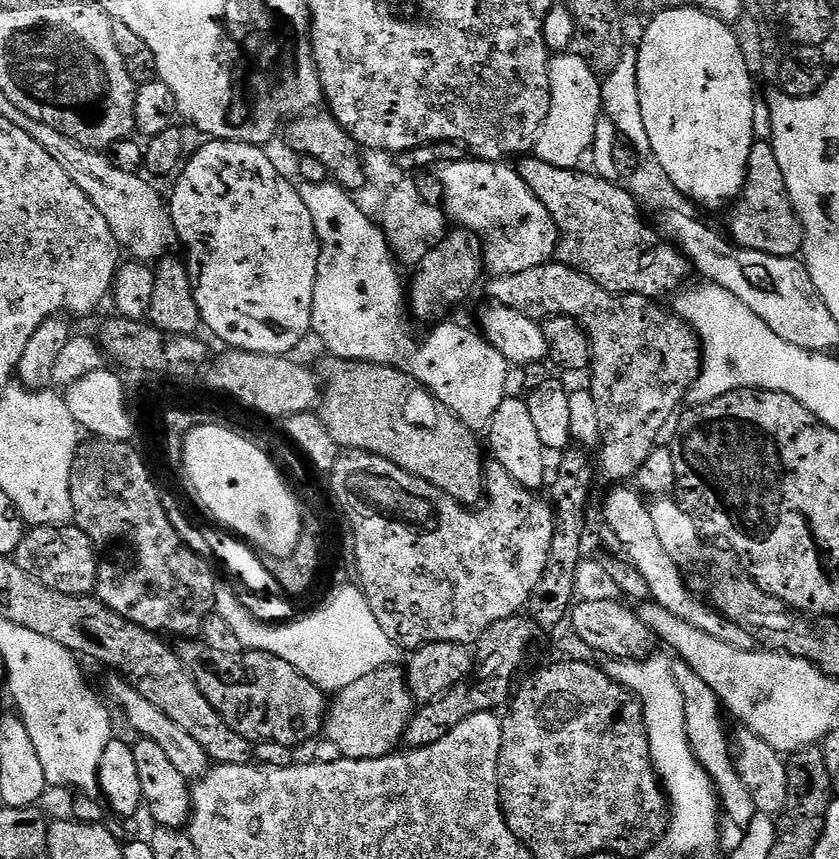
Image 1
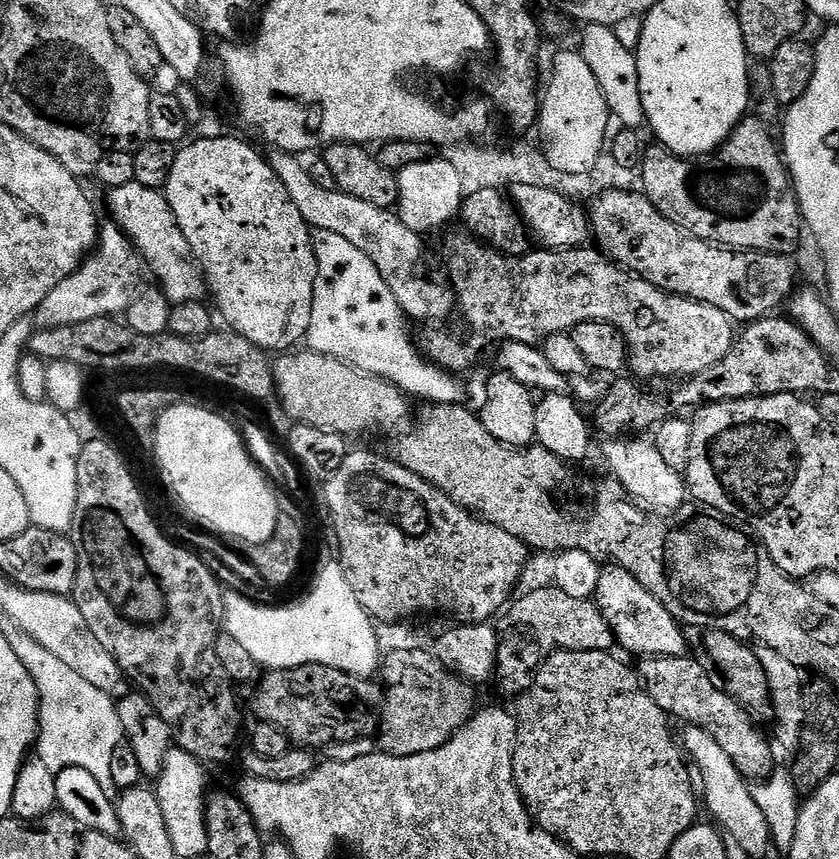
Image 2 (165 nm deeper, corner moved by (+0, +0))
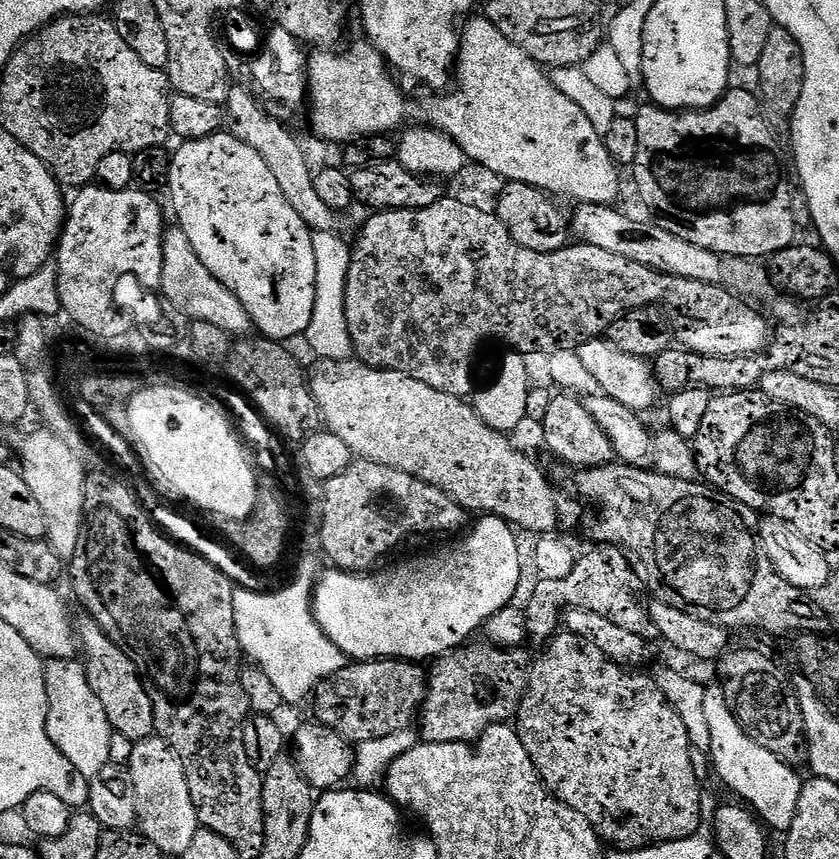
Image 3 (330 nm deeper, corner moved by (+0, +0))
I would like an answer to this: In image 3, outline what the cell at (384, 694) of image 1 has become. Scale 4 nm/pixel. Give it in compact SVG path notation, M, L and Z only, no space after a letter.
M489 642L476 643L461 646L455 652L439 657L431 665L428 672L428 692L424 695L424 704L420 708L418 717L418 732L423 743L467 744L475 742L492 724L509 723L519 713L520 704L528 692L530 656L528 660L524 650L497 648Z

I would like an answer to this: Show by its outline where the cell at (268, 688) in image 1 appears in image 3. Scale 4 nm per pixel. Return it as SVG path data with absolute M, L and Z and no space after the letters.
M365 660L349 663L315 689L315 719L342 734L353 745L411 729L428 692L428 672L407 660Z

